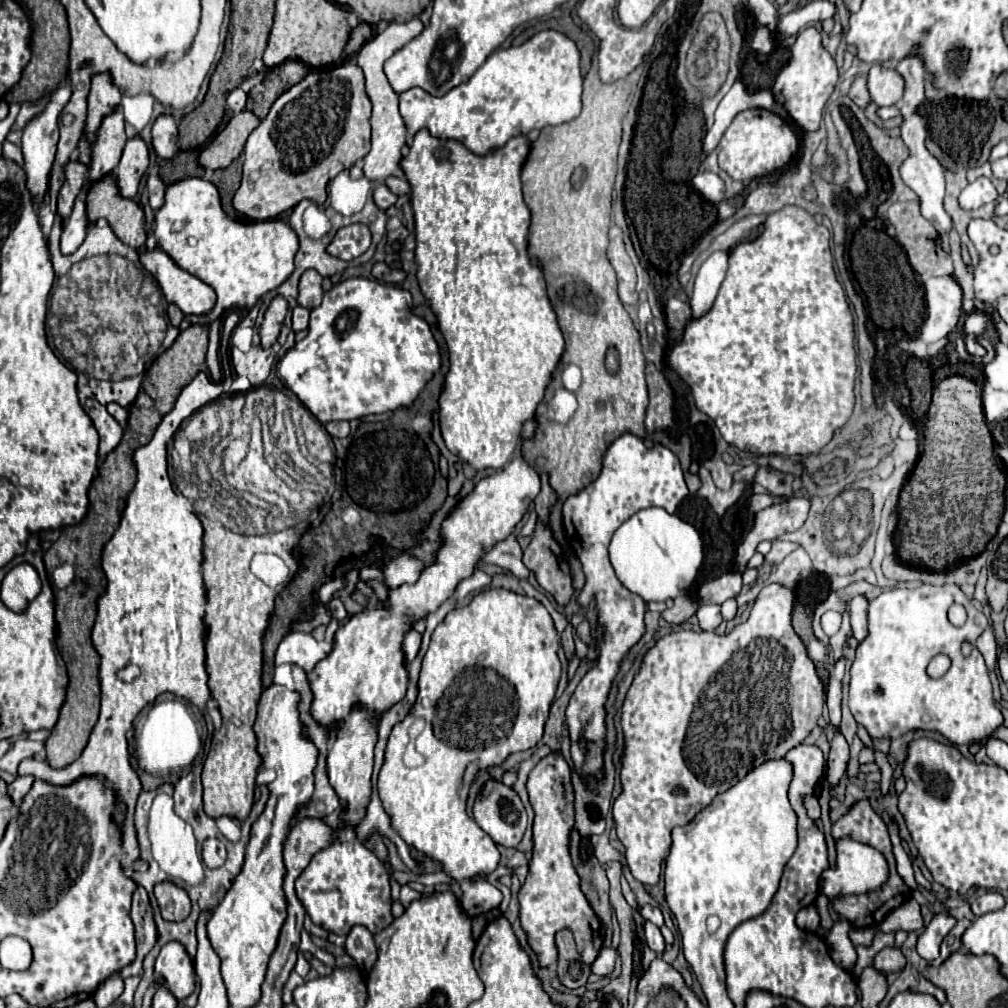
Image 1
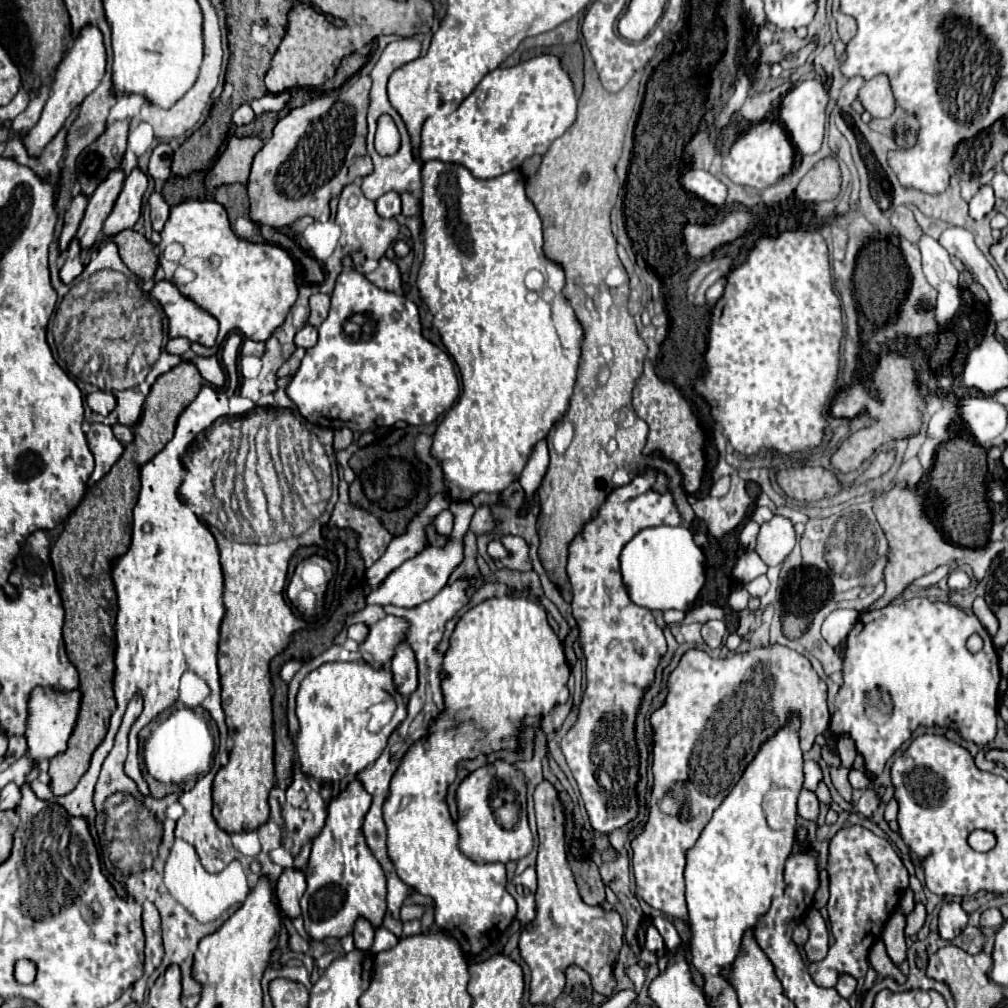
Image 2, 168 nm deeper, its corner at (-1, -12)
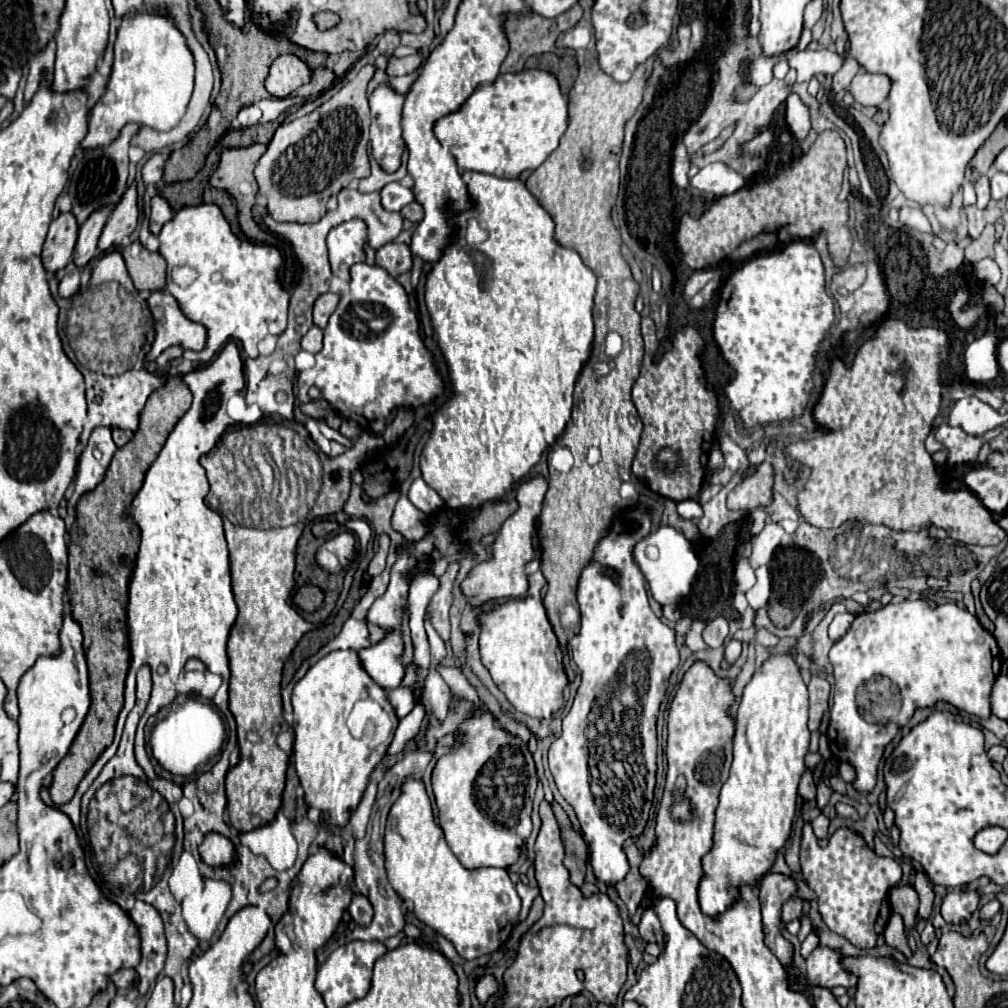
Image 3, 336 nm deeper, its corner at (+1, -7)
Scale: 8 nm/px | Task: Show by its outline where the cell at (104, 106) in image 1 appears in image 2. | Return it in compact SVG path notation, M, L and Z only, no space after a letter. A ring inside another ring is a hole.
M119 120L107 126L107 130L81 152L77 158L77 178L81 194L91 198L95 188L117 168L121 168L127 148L129 120Z

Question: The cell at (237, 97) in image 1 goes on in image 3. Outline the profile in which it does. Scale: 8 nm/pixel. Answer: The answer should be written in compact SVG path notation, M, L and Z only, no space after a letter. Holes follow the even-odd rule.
M249 105L249 107L243 107L237 115L237 125L239 127L251 127L251 125L257 125L261 119L261 111L257 105Z

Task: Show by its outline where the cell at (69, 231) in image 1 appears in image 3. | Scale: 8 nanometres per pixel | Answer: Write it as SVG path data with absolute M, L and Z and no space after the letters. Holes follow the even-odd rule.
M69 261L65 267L65 277L59 281L59 295L71 297L77 291L79 291L79 269L73 261Z

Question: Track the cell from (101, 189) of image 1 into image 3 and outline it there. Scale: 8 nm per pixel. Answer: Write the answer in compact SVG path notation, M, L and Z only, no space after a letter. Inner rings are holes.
M139 241L121 247L121 255L137 291L165 289L165 259L159 253L147 251Z

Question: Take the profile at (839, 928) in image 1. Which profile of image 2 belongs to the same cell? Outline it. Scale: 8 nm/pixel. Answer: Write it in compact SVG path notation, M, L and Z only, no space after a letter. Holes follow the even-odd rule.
M841 976L835 990L839 992L839 996L843 998L851 998L853 992L855 992L855 986L857 986L857 980L853 976Z

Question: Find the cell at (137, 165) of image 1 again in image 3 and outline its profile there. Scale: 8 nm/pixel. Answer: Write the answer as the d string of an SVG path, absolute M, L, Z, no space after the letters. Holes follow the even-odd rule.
M133 181L125 195L121 197L121 203L113 209L113 213L107 219L107 225L103 227L103 233L99 237L99 249L101 251L113 251L123 243L137 227L139 219L139 207L137 207L137 183Z

